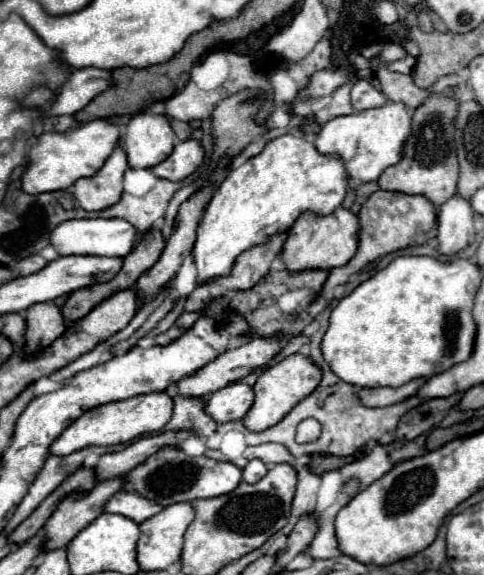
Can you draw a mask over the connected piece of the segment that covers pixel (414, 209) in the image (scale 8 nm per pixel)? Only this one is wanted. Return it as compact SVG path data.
M375 191L359 209L359 249L355 257L345 265L349 275L361 271L369 261L381 255L429 243L437 235L437 215L435 207L421 195Z

